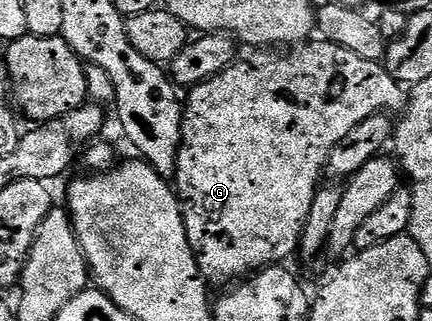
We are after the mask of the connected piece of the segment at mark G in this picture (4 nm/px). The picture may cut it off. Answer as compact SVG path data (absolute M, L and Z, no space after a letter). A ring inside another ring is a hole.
M317 41L298 44L284 52L265 52L262 53L265 54L262 58L257 58L254 62L238 61L228 66L223 73L216 74L206 82L192 87L188 91L189 99L187 97L184 99L181 116L181 148L177 153L175 190L182 201L181 215L185 217L187 240L191 244L202 274L214 287L215 285L228 287L238 280L248 279L258 270L284 263L286 261L284 258L289 258L292 254L296 255L301 245L301 233L307 224L307 216L311 212L311 204L322 185L321 174L323 178L323 171L328 167L331 152L339 144L339 140L343 140L343 136L347 136L355 127L363 124L363 120L382 112L394 112L393 110L397 109L400 111L406 105L406 91L402 84L385 70L382 63L363 60L363 56L355 56L355 52L334 42Z

